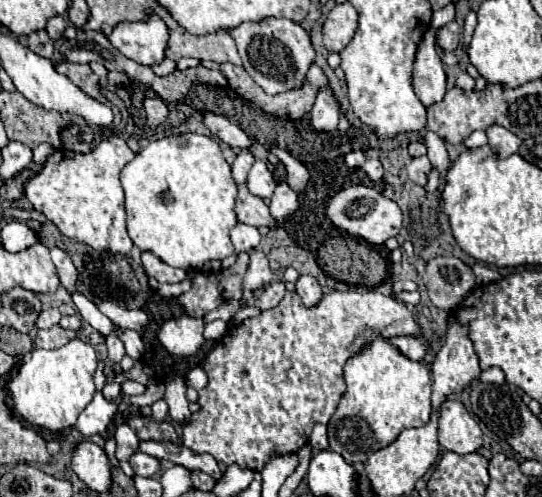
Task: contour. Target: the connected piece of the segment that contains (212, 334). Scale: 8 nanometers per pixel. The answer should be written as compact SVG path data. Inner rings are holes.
M213 320L205 326L205 340L219 340L227 332L227 322Z

